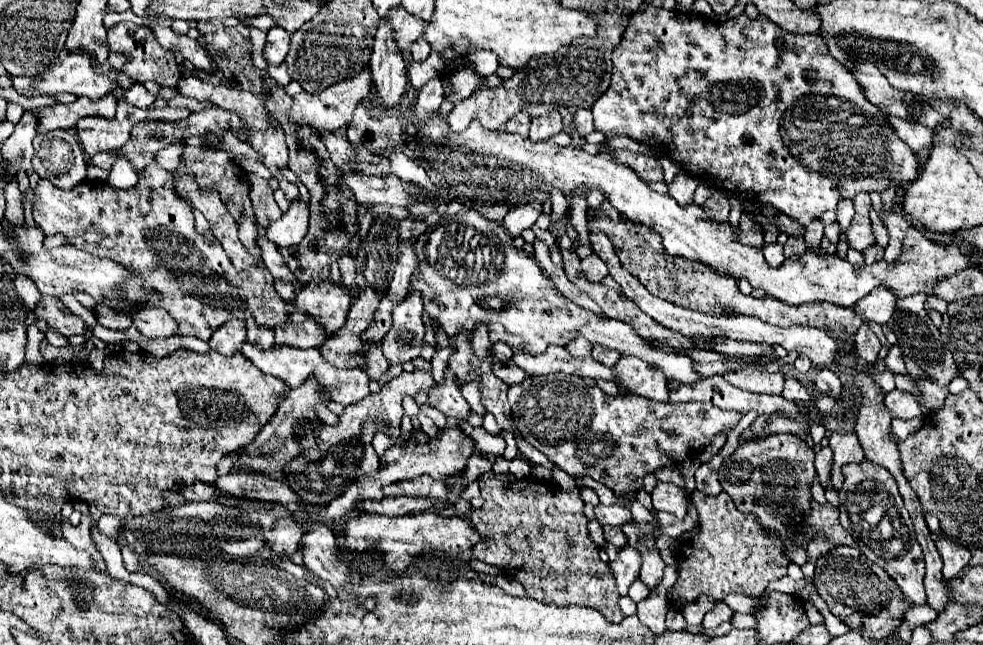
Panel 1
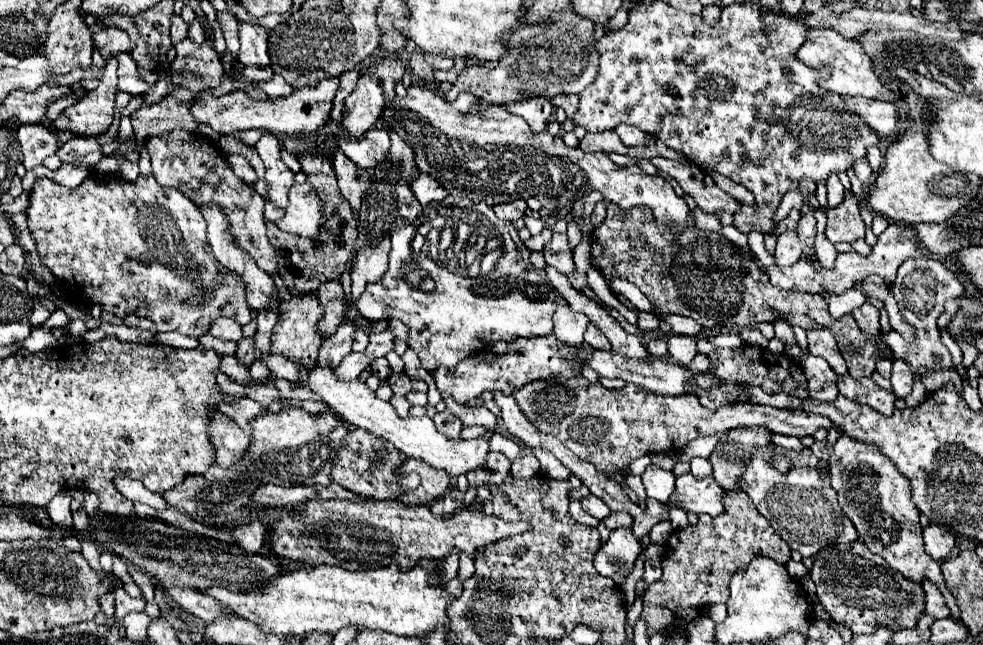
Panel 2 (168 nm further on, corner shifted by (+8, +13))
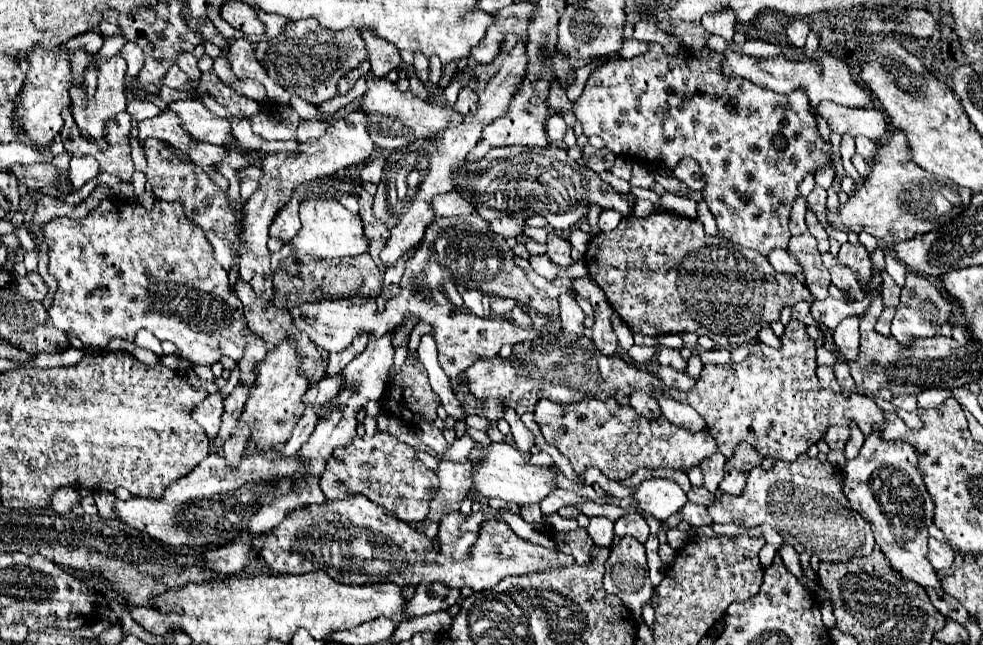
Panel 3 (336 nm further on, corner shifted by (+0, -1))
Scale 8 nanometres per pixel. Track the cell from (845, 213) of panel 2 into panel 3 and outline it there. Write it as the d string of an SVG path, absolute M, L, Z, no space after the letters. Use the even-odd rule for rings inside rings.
M846 242L842 244L840 252L838 252L838 262L848 266L860 284L864 282L870 282L870 272L872 272L872 262L870 262L870 252L860 244L852 244L852 242Z

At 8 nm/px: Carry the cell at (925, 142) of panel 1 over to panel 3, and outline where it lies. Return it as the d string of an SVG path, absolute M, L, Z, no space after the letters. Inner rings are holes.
M822 102L816 112L830 124L832 132L866 136L874 142L882 140L888 132L884 114L878 108L846 108L834 102Z

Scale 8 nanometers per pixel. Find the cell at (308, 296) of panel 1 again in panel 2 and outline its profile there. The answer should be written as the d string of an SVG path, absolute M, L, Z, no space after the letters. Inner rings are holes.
M300 294L300 296L290 296L290 300L280 300L278 304L278 322L274 326L274 336L272 336L272 346L270 354L284 354L286 358L298 362L302 366L298 380L294 382L296 386L304 386L308 382L308 372L314 368L314 360L318 356L318 348L322 346L322 338L316 336L316 322L322 316L322 306L316 296L312 294Z

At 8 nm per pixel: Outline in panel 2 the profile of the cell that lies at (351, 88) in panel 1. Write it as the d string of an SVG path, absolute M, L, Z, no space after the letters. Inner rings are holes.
M338 78L334 80L322 80L322 84L316 84L314 88L302 88L294 90L286 98L272 98L270 102L252 100L246 92L236 90L226 96L210 96L210 94L198 94L196 100L190 104L190 112L196 118L196 122L208 124L218 134L236 134L240 130L250 128L268 128L272 134L314 134L324 128L326 120L330 118L332 98L338 88Z

